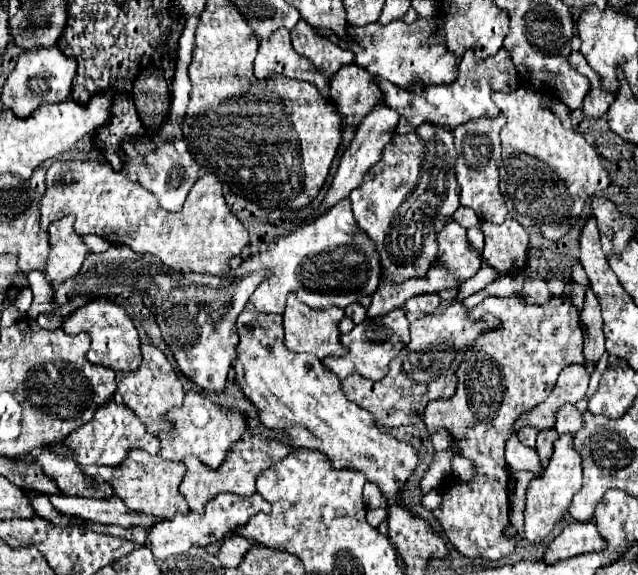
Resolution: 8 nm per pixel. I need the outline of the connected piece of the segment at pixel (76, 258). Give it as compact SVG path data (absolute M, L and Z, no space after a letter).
M64 216L52 222L48 228L52 244L52 252L44 268L44 276L48 276L48 282L64 282L70 276L78 274L86 254L90 252L88 246L82 242L82 236L72 230L72 224L74 216Z

